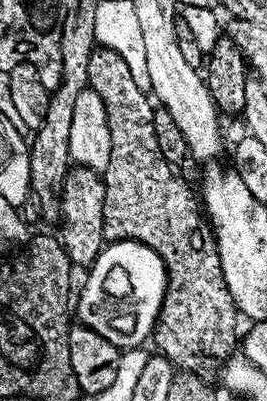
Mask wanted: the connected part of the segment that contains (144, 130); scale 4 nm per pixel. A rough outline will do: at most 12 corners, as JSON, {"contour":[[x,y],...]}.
{"contour":[[119,52],[87,64],[111,128],[106,243],[165,262],[152,327],[181,372],[238,349],[202,203]]}

